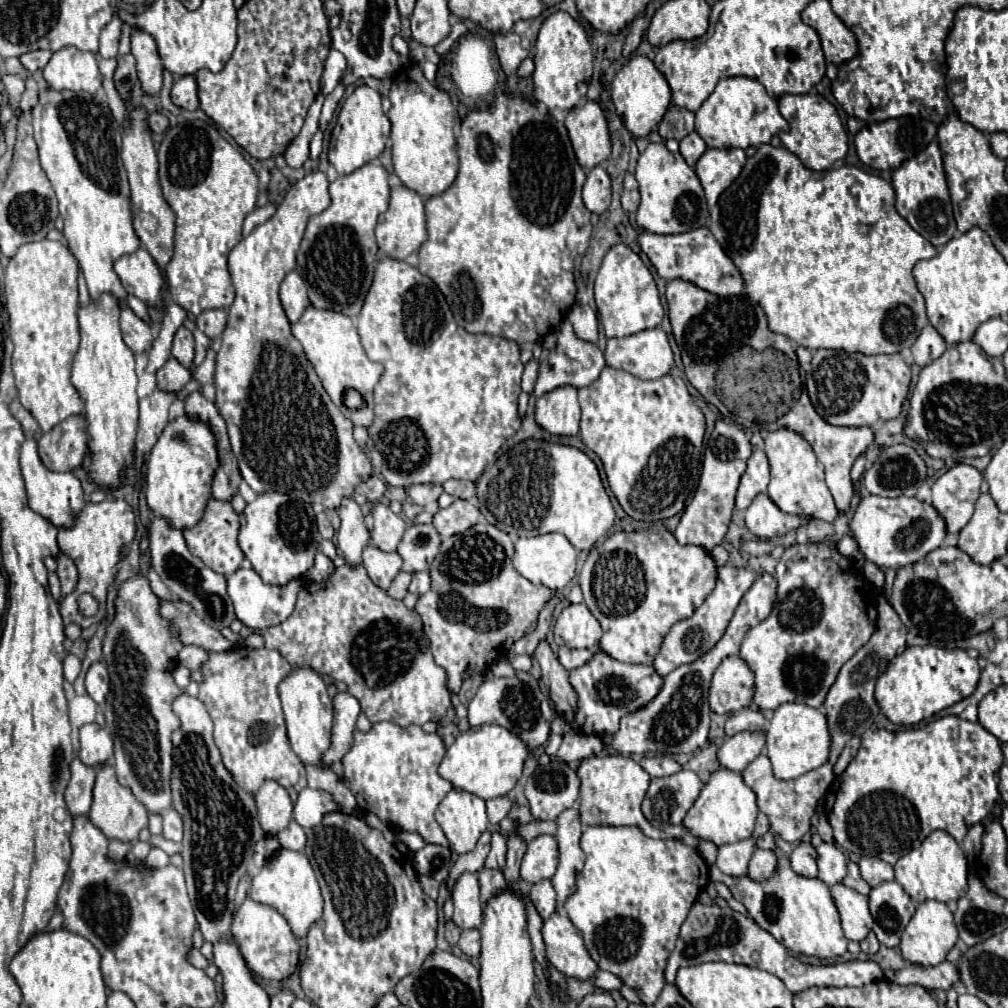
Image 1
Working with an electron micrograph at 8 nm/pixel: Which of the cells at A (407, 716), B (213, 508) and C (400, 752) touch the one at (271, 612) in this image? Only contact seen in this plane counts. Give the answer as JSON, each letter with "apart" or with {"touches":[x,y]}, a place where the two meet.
{"A":{"touches":[290,613]},"B":{"touches":[237,568]},"C":"apart"}

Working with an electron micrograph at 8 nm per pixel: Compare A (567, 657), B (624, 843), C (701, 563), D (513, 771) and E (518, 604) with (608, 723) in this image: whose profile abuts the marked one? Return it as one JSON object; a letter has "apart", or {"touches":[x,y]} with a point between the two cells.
{"A":{"touches":[583,664]},"B":"apart","C":{"touches":[621,660]},"D":"apart","E":"apart"}

